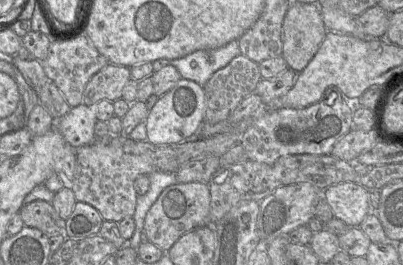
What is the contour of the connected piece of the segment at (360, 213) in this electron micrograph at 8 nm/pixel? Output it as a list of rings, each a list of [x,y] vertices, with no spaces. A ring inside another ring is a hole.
[[[343,182],[321,191],[335,218],[357,227],[369,213],[368,190],[354,182]]]

